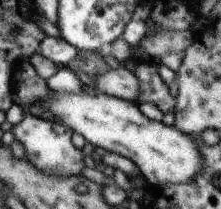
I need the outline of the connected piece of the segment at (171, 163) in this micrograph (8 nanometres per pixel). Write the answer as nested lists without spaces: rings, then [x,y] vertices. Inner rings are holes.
[[[60,93],[45,102],[40,102],[51,115],[53,121],[69,126],[79,133],[87,143],[107,152],[117,153],[130,159],[139,169],[147,185],[168,186],[187,184],[200,173],[202,157],[198,143],[188,134],[178,130],[173,124],[167,126],[153,121],[140,112],[138,105],[123,101],[104,93]]]

